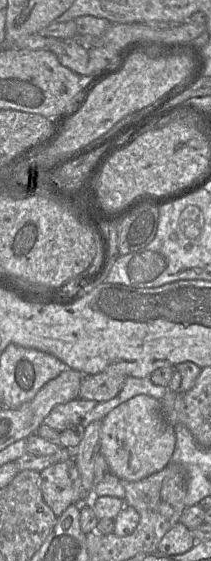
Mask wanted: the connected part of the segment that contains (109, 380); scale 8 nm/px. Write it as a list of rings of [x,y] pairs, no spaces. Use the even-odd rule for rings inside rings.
[[[106,372],[84,375],[80,384],[78,398],[97,402],[108,401],[119,394],[127,377]]]

